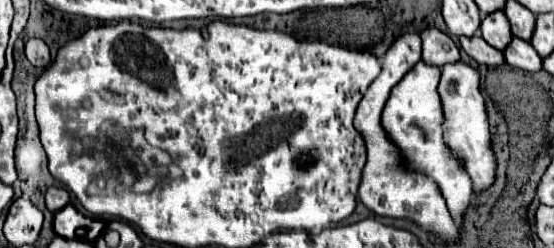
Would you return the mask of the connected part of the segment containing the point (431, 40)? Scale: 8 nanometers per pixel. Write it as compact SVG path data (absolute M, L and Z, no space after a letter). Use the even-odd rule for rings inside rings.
M435 27L425 29L421 33L421 39L423 39L423 57L421 57L423 63L443 67L443 65L455 63L459 59L457 45L443 31L439 31Z

